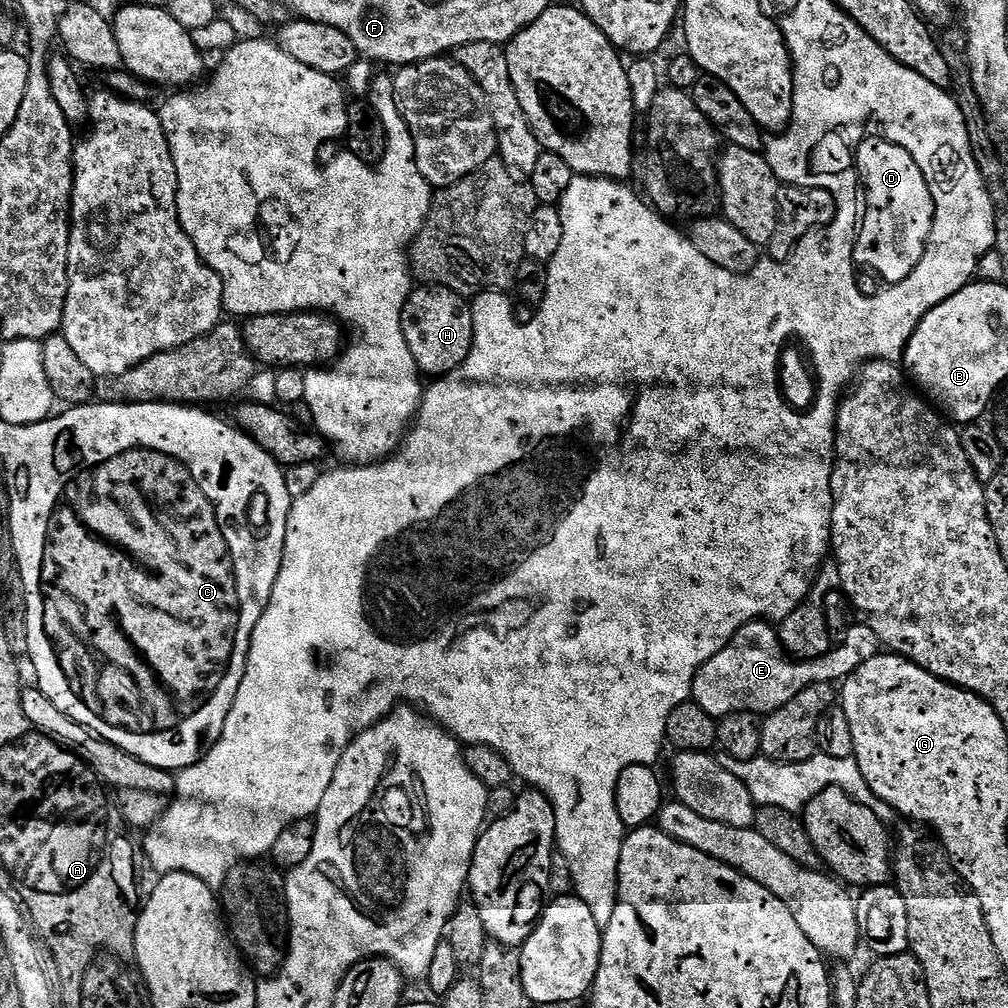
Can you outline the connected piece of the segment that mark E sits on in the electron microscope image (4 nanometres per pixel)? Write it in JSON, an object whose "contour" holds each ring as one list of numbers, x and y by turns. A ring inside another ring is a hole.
{"contour":[[755,620,738,634,710,662,698,670,692,683,691,699,706,714,714,717,729,716,735,712,753,712,761,718,768,713,786,706,790,698,798,698,802,690,815,684,835,685,847,680,858,666,870,662,870,658,881,655,882,645,878,634,862,622,844,636,844,641,837,643,822,658,817,660,793,660,780,644,779,631,771,623]]}

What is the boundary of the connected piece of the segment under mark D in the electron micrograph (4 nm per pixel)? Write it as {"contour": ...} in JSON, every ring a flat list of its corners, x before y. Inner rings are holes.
{"contour":[[880,134,874,140,862,141,856,148,854,157,854,172,860,175,859,187,862,189,862,204,864,200,864,221,860,224,860,237,854,240,854,260,861,269,869,268,877,272,885,281,885,285,900,284,922,262,922,254,928,245,932,233,934,212,936,207,928,184,920,184,916,180,916,168,912,168,912,160,900,152,900,148,892,148,892,142,885,140]]}

